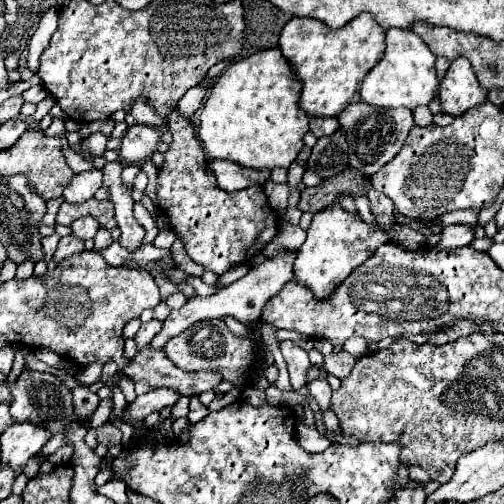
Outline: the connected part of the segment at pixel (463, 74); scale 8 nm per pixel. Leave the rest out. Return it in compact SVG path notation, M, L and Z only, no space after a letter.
M464 56L452 60L442 84L440 84L440 106L444 112L454 116L464 114L468 108L486 100L486 90L480 88L472 66Z

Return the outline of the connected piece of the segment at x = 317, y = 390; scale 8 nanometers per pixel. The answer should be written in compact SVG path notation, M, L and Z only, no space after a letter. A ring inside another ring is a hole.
M324 378L312 380L308 384L308 390L316 398L320 410L330 410L332 408L332 388L330 388L330 384Z

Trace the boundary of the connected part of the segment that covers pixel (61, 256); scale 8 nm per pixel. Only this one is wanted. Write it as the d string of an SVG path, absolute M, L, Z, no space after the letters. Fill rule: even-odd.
M64 236L64 238L60 240L60 244L58 244L56 254L54 254L54 262L58 264L60 260L66 260L68 256L72 256L72 254L76 254L76 252L82 252L82 250L84 250L84 242L82 242L82 240L78 240L78 238L74 238L74 236Z

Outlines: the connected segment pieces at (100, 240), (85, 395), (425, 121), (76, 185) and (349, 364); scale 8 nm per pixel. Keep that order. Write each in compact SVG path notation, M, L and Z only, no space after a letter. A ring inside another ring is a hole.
M100 228L100 230L96 232L96 236L94 236L94 248L96 248L96 250L104 250L104 248L108 248L112 242L114 242L114 238L112 238L110 232L104 230L104 228Z
M74 388L74 408L76 408L76 416L80 416L82 422L86 422L92 412L98 408L100 398L90 392L88 388Z
M419 106L413 111L413 119L416 125L418 126L427 126L433 122L433 114L427 106Z
M90 170L76 174L72 182L64 188L64 200L66 202L86 202L94 196L94 192L102 186L102 172L100 170Z
M340 352L340 354L328 354L324 358L324 366L328 370L328 374L334 374L336 378L346 378L350 374L350 370L354 368L356 358L350 356L348 352Z

